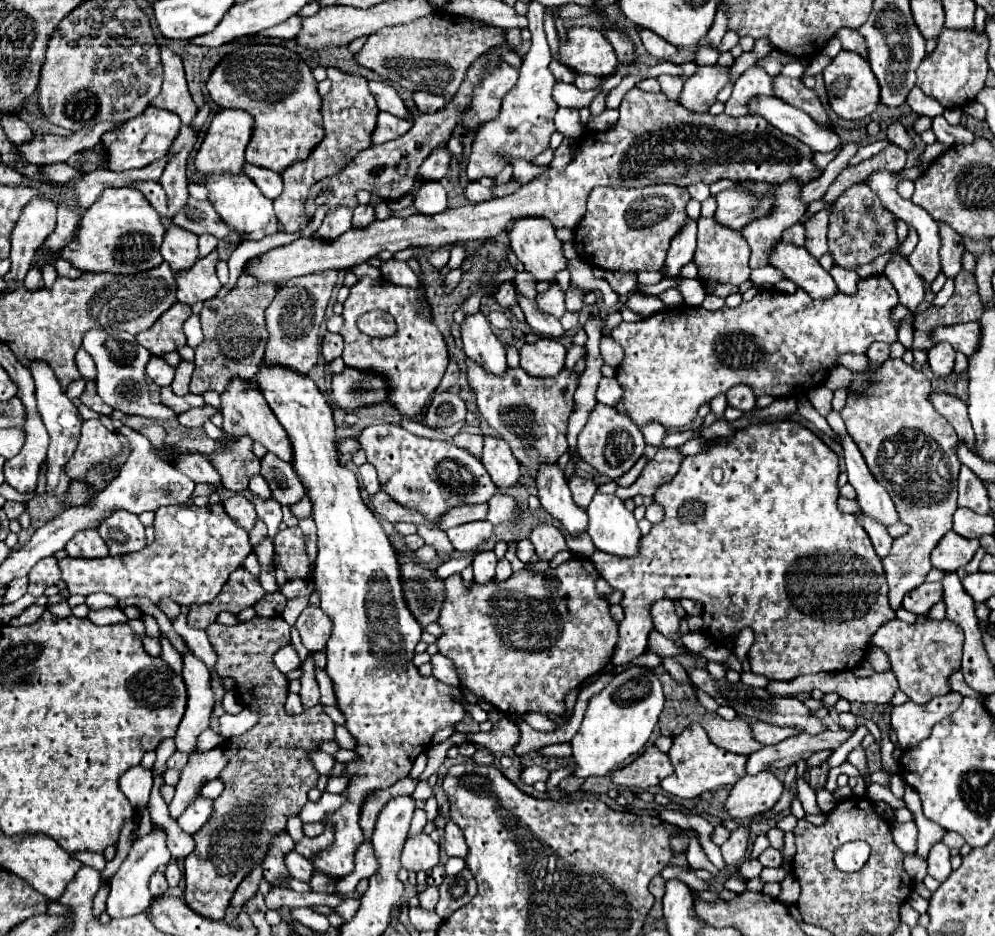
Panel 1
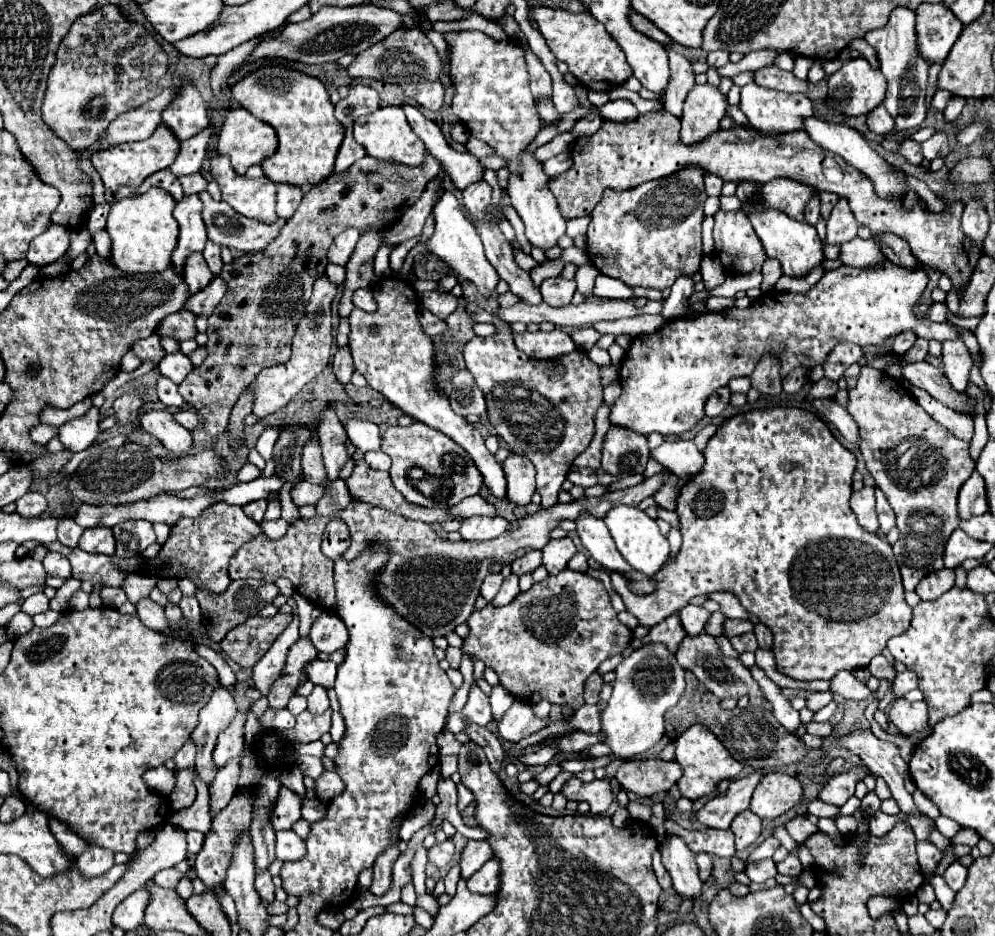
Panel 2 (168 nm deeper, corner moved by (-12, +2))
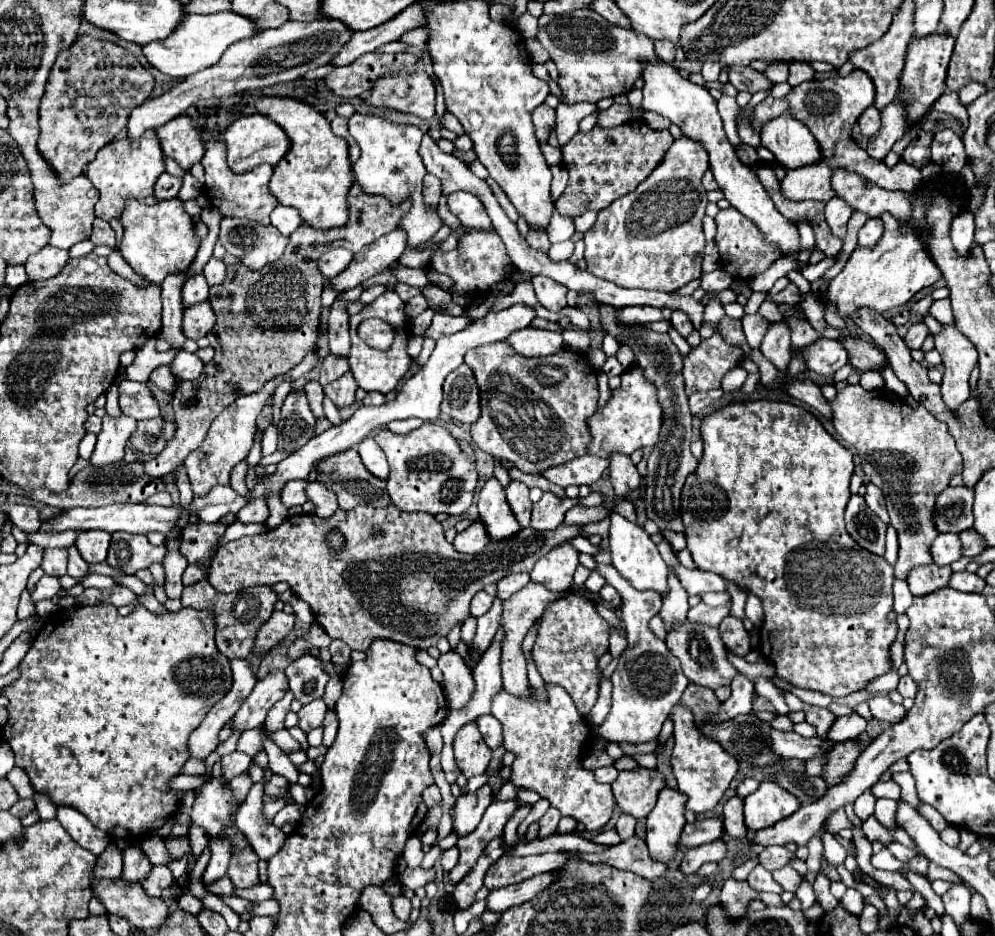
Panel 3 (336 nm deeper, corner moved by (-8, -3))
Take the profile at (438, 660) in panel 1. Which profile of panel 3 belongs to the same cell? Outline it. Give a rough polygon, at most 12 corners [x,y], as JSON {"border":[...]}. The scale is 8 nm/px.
{"border":[[493,715],[475,719],[485,743],[501,745],[501,723]]}

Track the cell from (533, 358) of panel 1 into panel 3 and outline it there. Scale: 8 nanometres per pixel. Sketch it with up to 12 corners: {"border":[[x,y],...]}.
{"border":[[519,329],[505,339],[523,357],[563,349],[561,333]]}

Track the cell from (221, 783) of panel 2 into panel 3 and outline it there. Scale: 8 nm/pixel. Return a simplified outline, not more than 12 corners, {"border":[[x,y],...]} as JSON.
{"border":[[241,751],[221,759],[221,775],[229,783],[245,773],[251,757]]}

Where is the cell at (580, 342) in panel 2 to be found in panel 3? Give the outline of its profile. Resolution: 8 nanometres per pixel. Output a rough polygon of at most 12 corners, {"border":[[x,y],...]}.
{"border":[[565,329],[563,345],[585,353],[591,347],[589,331]]}

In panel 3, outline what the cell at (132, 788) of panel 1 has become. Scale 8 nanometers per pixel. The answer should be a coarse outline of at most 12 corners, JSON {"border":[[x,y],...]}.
{"border":[[193,775],[169,779],[171,791],[197,789],[205,781]]}

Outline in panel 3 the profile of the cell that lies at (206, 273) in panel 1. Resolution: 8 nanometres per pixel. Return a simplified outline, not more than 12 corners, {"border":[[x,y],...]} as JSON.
{"border":[[209,301],[185,307],[183,335],[199,339],[215,325]]}

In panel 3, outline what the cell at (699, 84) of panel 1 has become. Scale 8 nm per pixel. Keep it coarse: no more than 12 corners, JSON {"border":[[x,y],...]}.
{"border":[[689,137],[585,233],[587,271],[671,293],[701,277],[709,169]]}

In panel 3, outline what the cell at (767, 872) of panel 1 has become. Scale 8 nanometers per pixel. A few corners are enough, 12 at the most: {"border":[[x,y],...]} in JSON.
{"border":[[789,865],[775,869],[775,879],[785,891],[795,893],[801,875]]}

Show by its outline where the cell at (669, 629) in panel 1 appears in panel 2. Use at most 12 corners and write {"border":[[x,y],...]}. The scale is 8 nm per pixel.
{"border":[[689,604],[681,610],[681,624],[697,636],[711,612]]}

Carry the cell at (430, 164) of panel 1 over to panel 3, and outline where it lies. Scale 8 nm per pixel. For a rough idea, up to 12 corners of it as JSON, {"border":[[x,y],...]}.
{"border":[[403,229],[357,253],[335,291],[349,291],[385,271],[407,247]]}

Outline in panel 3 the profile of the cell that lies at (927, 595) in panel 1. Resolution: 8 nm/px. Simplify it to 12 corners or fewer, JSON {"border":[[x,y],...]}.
{"border":[[951,567],[911,569],[907,585],[915,597],[947,587]]}

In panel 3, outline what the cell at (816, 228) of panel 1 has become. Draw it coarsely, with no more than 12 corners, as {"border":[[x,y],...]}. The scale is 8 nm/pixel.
{"border":[[833,197],[825,203],[825,219],[841,241],[853,211]]}

